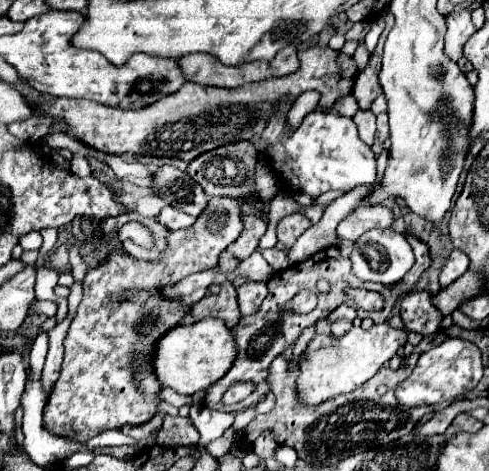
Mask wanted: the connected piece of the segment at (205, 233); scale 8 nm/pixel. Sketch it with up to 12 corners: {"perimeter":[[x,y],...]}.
{"perimeter":[[211,197],[155,261],[113,247],[85,273],[43,411],[77,443],[143,425],[153,347],[189,313],[139,313],[217,265],[243,229]]}

